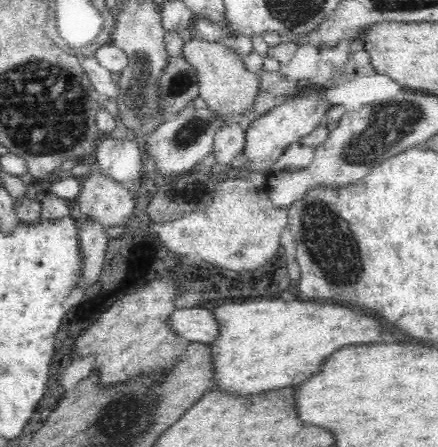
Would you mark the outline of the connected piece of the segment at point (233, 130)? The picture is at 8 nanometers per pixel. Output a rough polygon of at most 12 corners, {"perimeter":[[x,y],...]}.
{"perimeter":[[238,123],[224,125],[214,136],[218,170],[225,169],[246,146]]}

